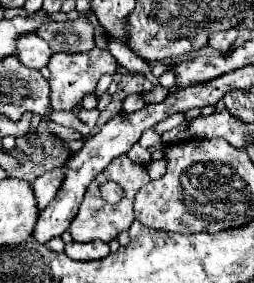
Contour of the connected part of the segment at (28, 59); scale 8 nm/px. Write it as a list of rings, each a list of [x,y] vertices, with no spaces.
[[[23,35],[17,39],[17,57],[31,69],[41,69],[49,63],[53,51],[39,35]]]

